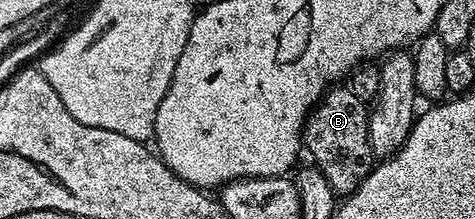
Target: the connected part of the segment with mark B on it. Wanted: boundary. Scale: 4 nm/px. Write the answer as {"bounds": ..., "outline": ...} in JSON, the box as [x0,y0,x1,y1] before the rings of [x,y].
{"bounds":[305,86,376,198],"outline":[[[348,86],[331,87],[306,117],[305,151],[310,151],[313,167],[328,178],[328,186],[339,197],[345,198],[357,190],[375,166],[376,157],[368,138],[369,121],[368,104],[356,98]]]}

